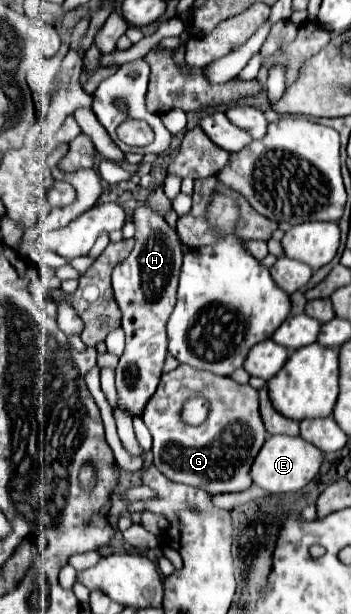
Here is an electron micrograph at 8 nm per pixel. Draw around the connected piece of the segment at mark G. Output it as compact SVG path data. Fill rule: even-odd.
M183 364L161 376L157 392L145 406L143 422L153 436L153 464L169 480L203 488L209 494L241 492L251 486L249 470L267 438L267 430L259 414L259 394L249 384L243 384L241 398L241 384L235 380ZM195 392L211 402L209 418L201 426L185 426L179 416L181 404Z

